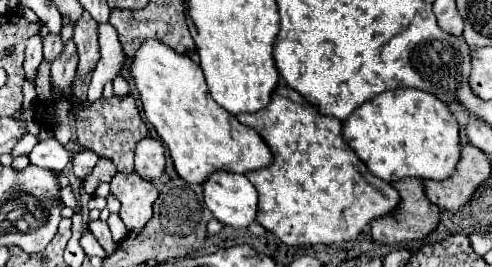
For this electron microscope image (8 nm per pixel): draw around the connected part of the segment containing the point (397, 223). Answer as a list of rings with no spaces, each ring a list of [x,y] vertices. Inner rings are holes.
[[[405,178],[405,182],[391,182],[391,186],[399,192],[401,202],[397,204],[397,208],[393,212],[389,212],[389,214],[385,214],[385,216],[371,222],[373,240],[385,242],[385,244],[401,244],[401,242],[409,242],[409,240],[421,240],[431,230],[437,228],[437,224],[439,224],[439,208],[425,198],[421,180]]]

